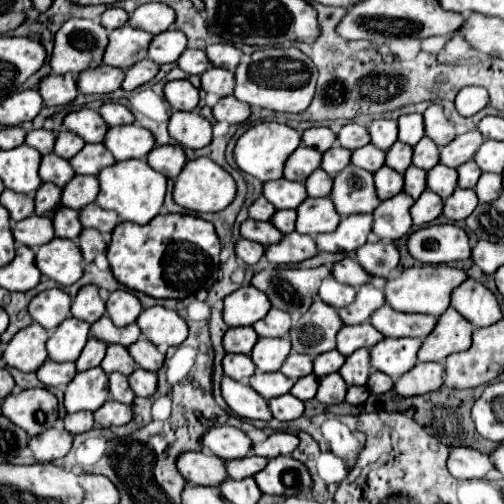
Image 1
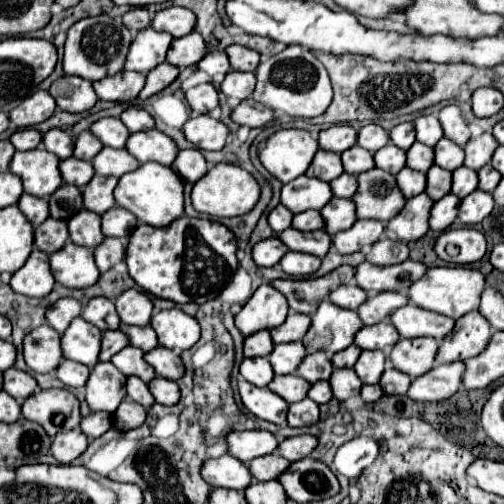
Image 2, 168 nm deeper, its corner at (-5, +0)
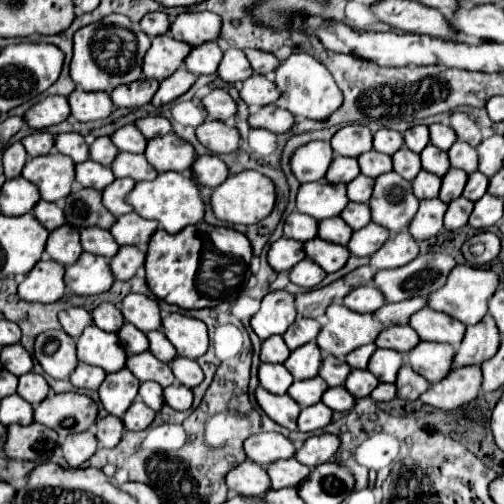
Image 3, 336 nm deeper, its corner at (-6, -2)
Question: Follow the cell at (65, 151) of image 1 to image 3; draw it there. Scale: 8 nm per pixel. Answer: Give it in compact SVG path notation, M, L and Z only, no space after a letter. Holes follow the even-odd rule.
M102 136L98 138L92 146L90 146L90 158L104 164L104 166L112 166L114 158L118 156L118 148L114 146L114 142L108 138L108 136Z

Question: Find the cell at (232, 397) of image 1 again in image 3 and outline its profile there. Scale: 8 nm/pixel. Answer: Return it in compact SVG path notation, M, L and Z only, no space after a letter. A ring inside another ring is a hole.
M260 386L256 388L256 400L260 404L260 408L280 426L288 428L288 430L296 430L296 420L300 414L300 404L288 396L288 394L272 394L268 390L262 390Z

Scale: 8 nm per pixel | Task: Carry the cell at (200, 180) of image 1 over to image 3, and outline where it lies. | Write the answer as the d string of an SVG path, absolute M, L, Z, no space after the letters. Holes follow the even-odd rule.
M246 170L240 172L236 176L228 176L214 192L212 192L212 210L216 214L216 218L230 222L230 224L258 224L260 220L264 220L276 204L276 186L274 182L254 170Z

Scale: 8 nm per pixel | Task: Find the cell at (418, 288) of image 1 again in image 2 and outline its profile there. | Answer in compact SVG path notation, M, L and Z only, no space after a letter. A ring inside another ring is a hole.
M441 266L441 268L429 268L423 278L413 282L409 288L409 302L413 302L419 308L433 310L437 314L443 314L447 318L461 318L461 314L467 314L471 310L477 310L481 290L485 288L485 276L479 270L471 270L465 266Z

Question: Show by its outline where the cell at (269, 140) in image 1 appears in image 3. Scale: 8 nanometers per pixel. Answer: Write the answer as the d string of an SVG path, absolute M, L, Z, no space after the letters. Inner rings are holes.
M310 142L294 152L292 172L302 184L322 180L332 160L334 160L334 150L330 142Z

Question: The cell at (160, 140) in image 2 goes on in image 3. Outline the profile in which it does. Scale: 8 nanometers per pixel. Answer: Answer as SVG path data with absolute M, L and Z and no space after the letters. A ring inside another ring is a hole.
M176 134L148 140L144 154L158 172L188 172L196 160L194 146Z

